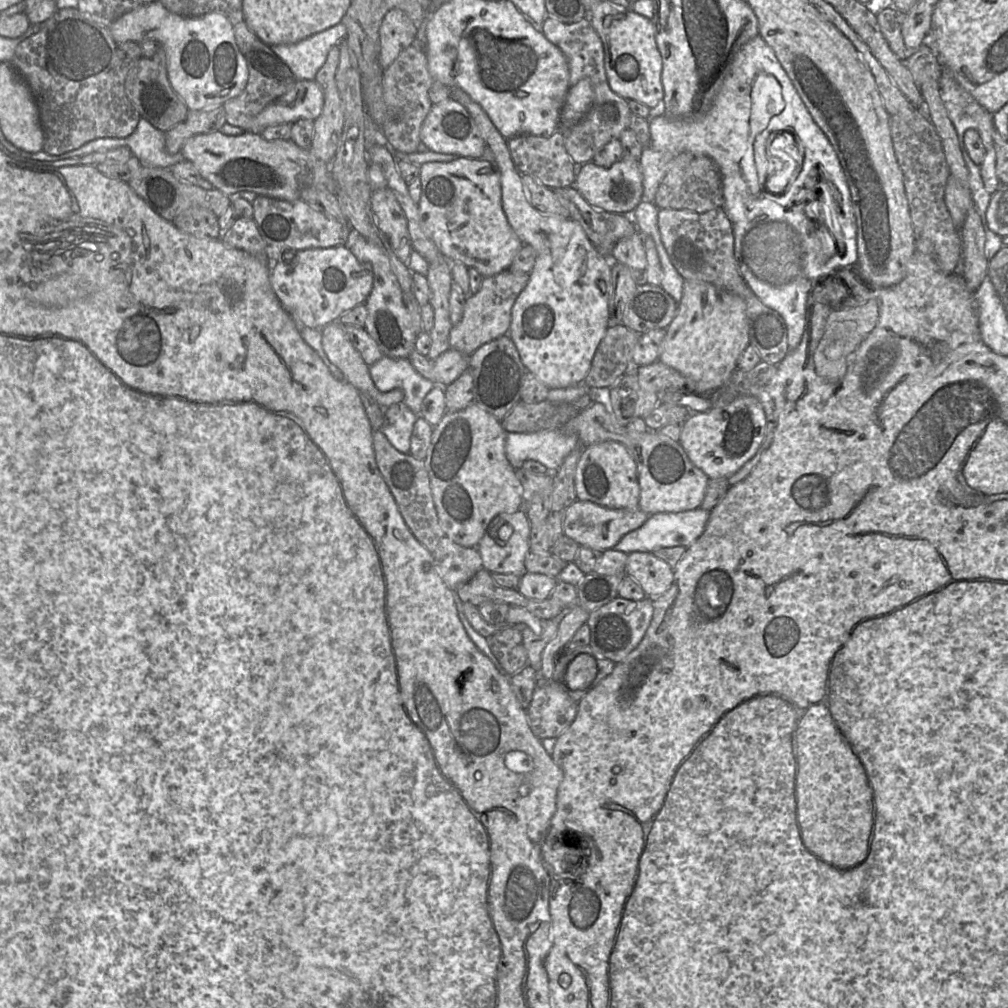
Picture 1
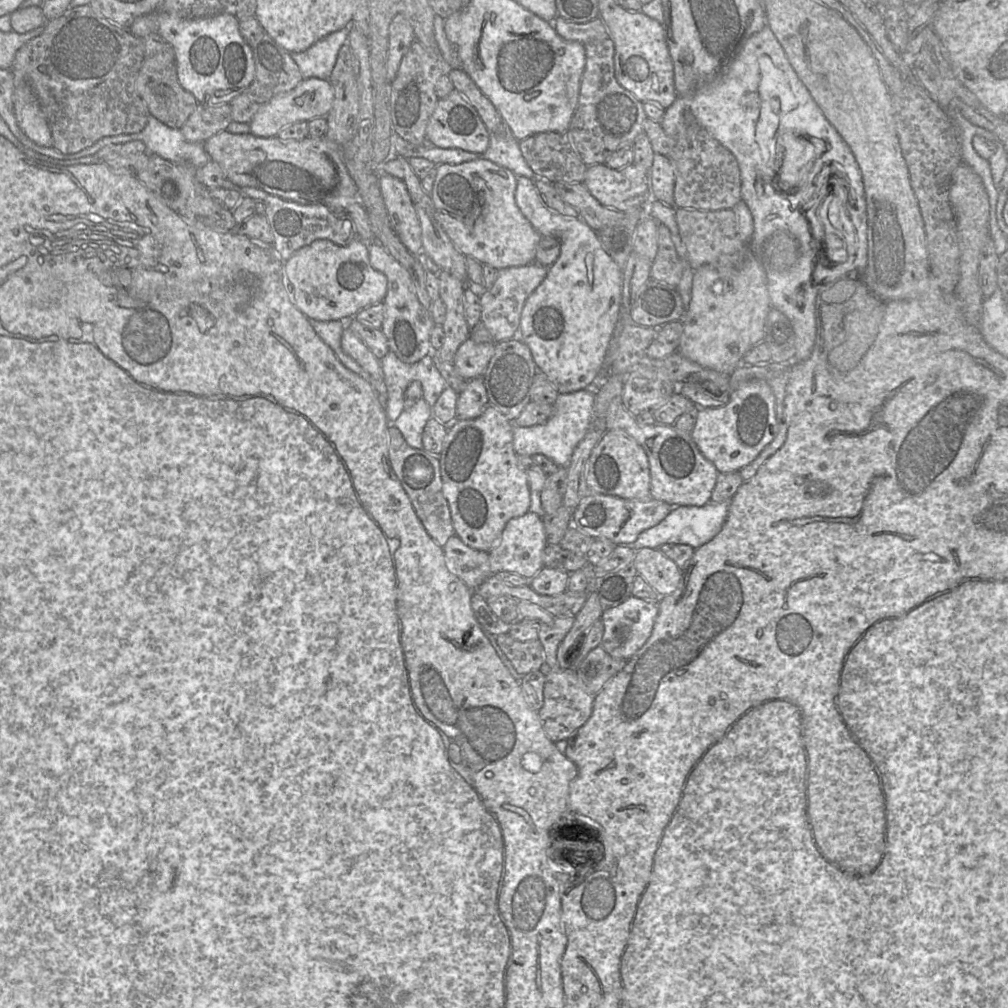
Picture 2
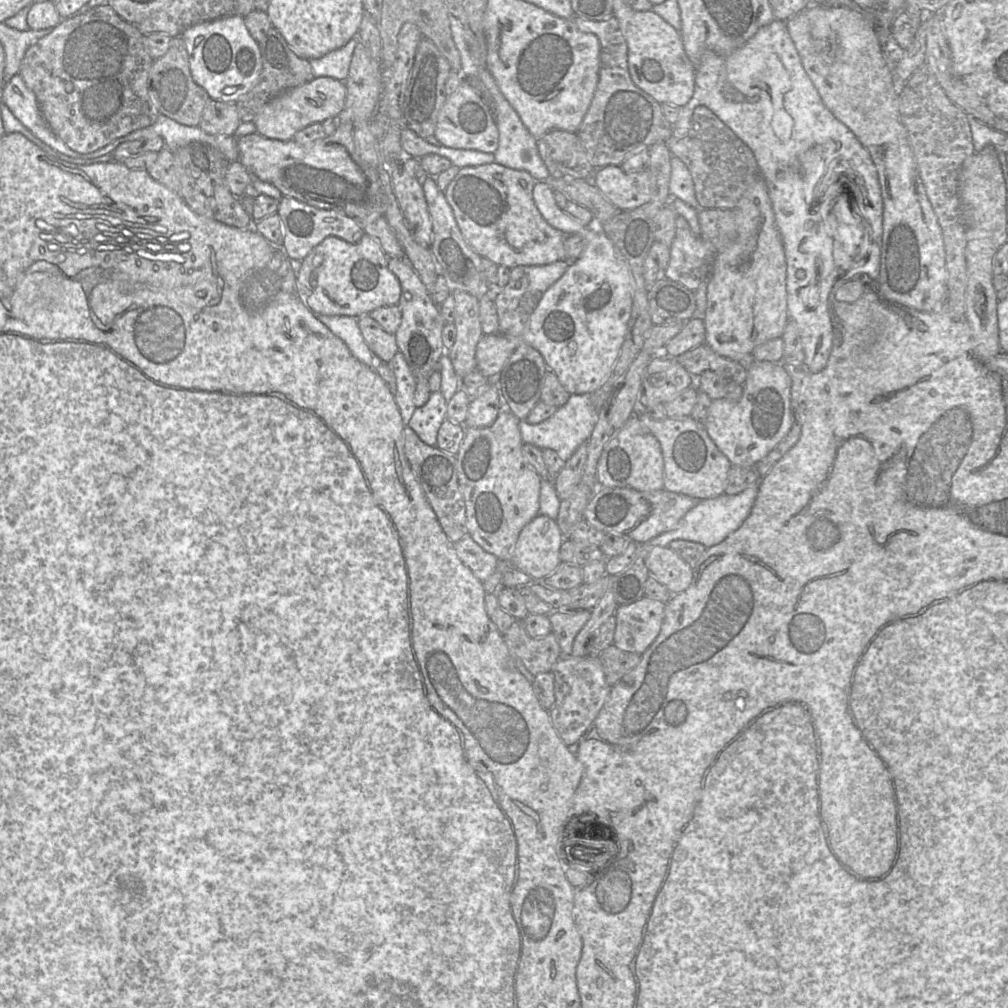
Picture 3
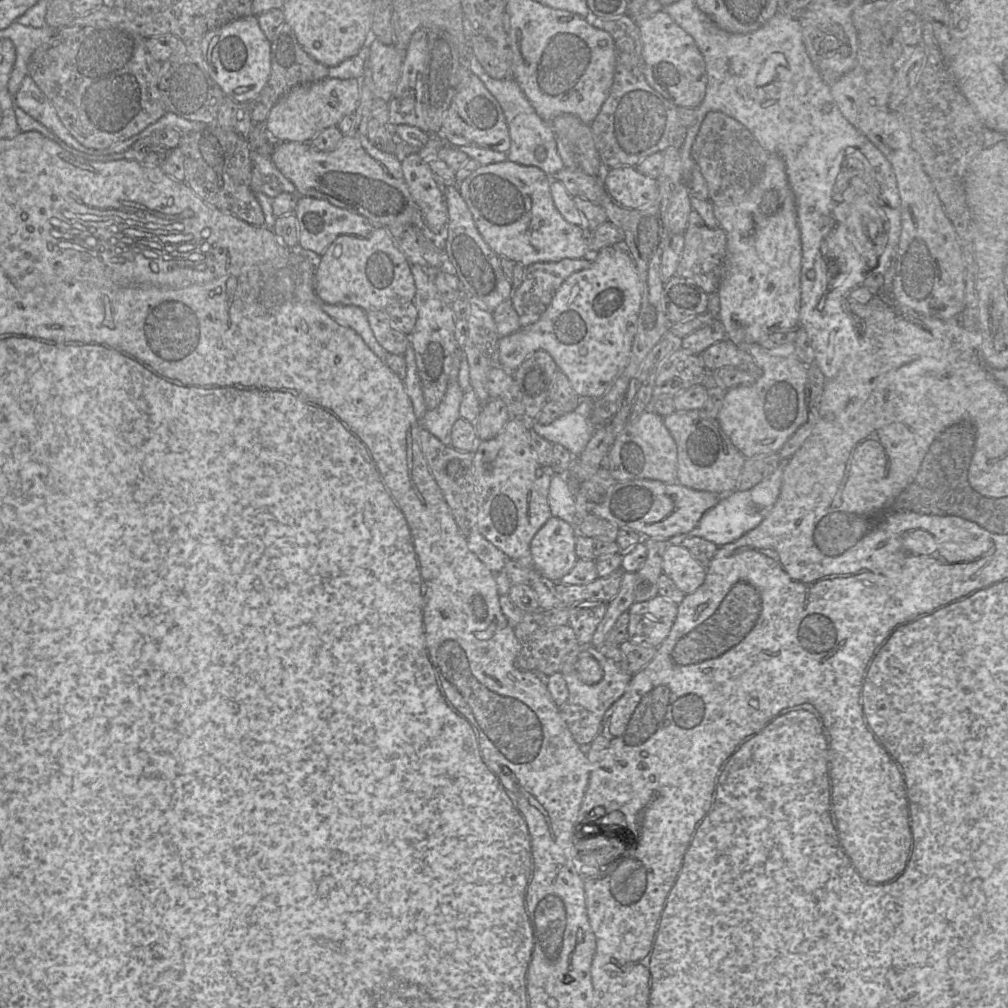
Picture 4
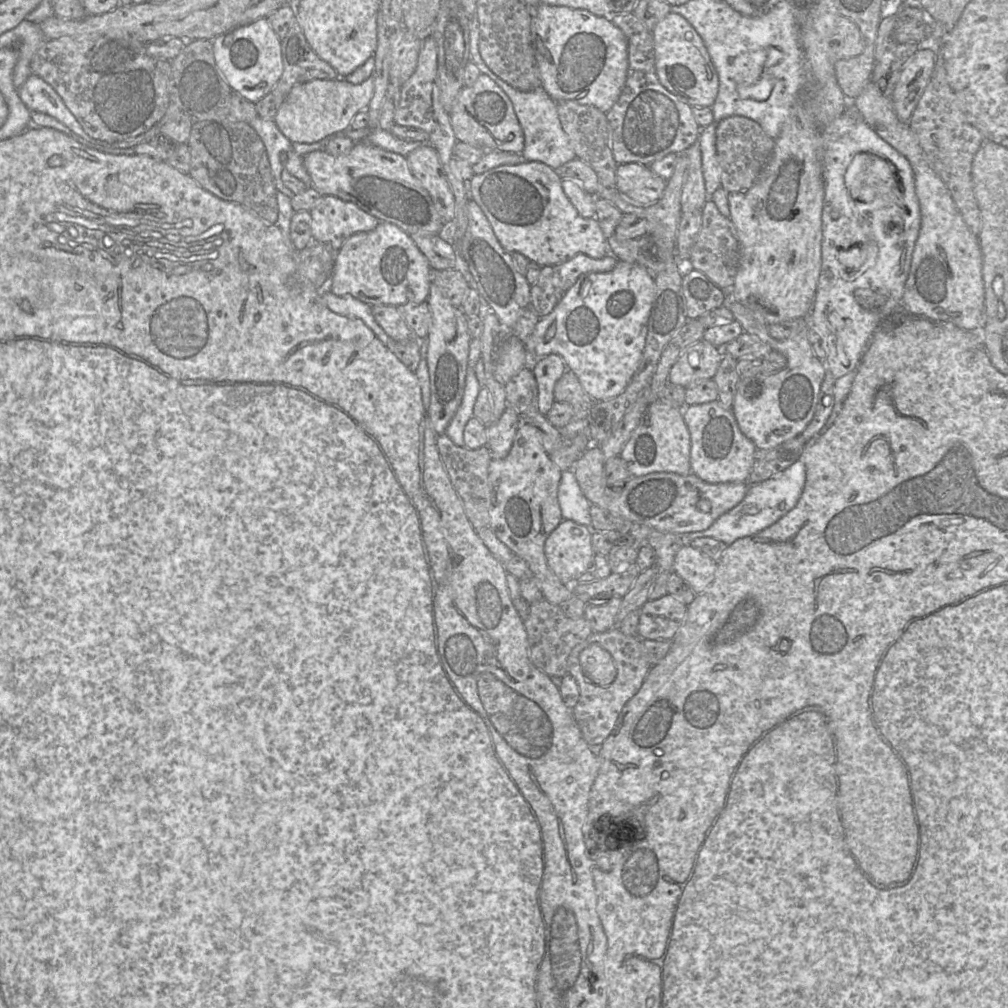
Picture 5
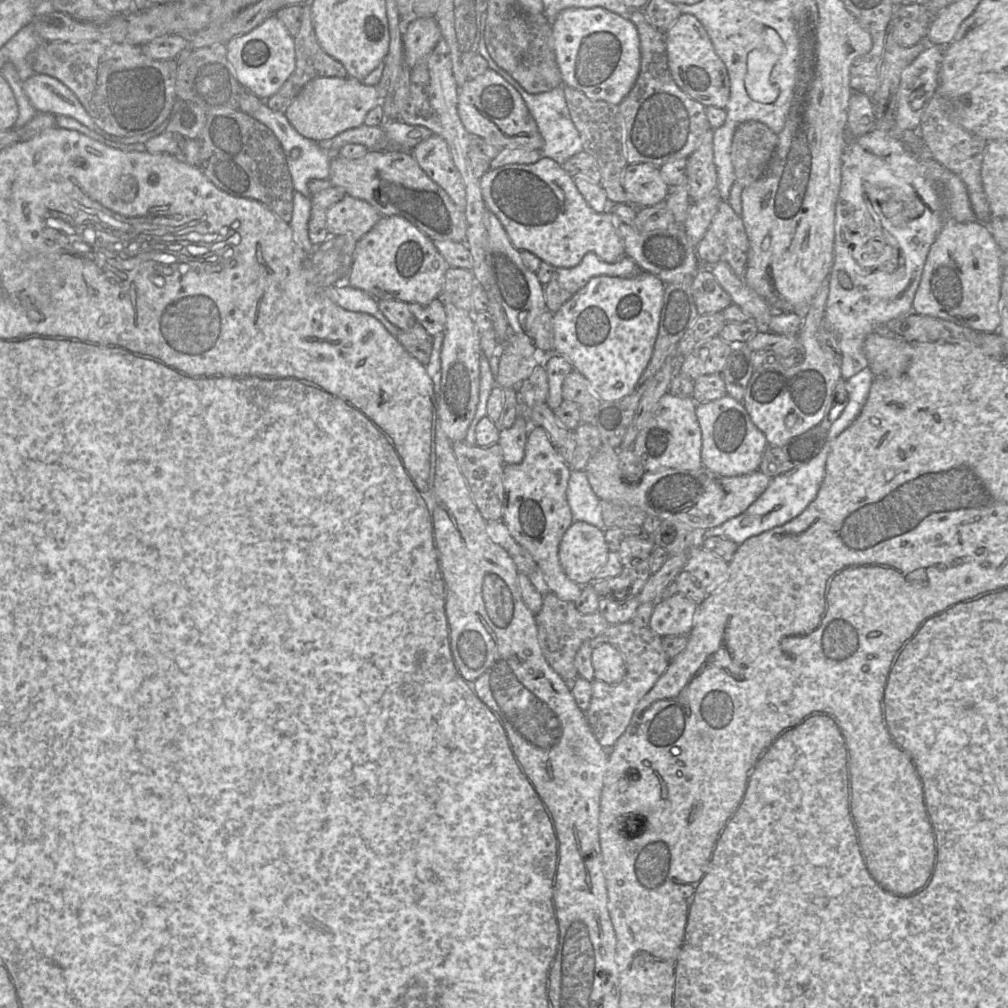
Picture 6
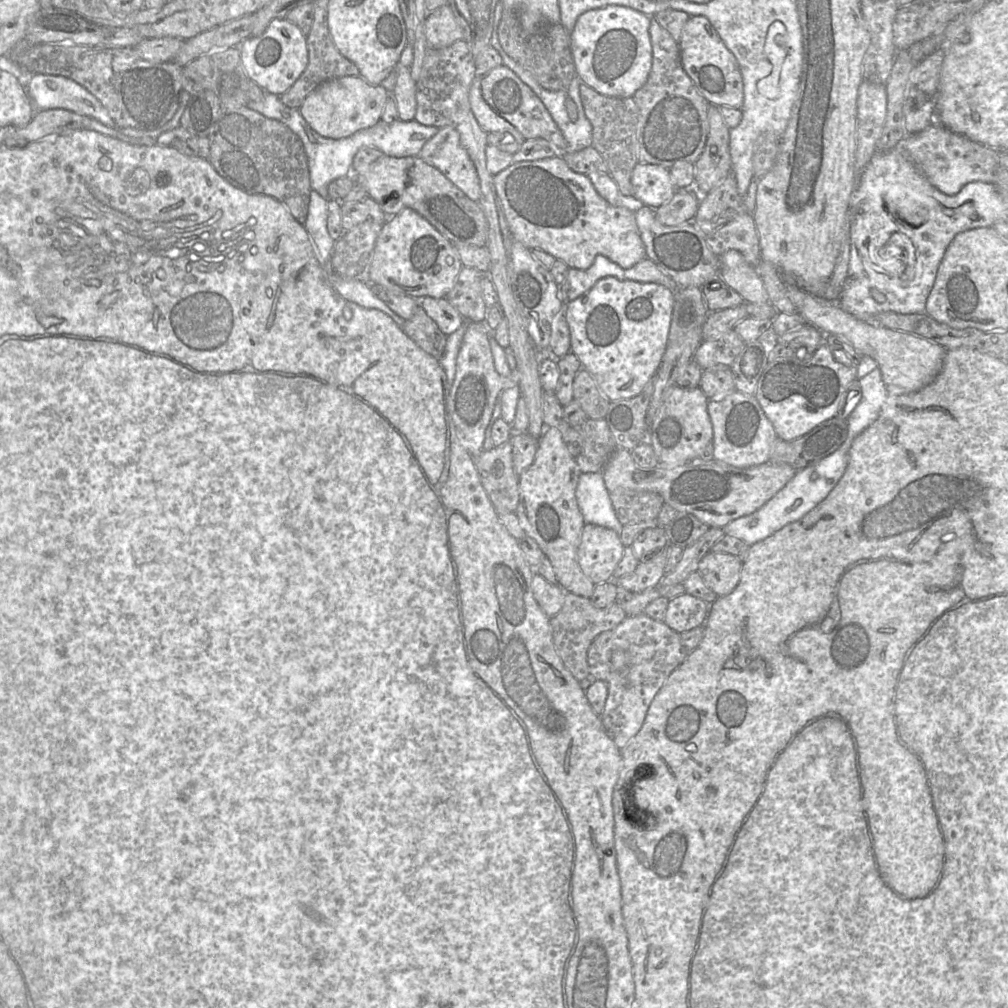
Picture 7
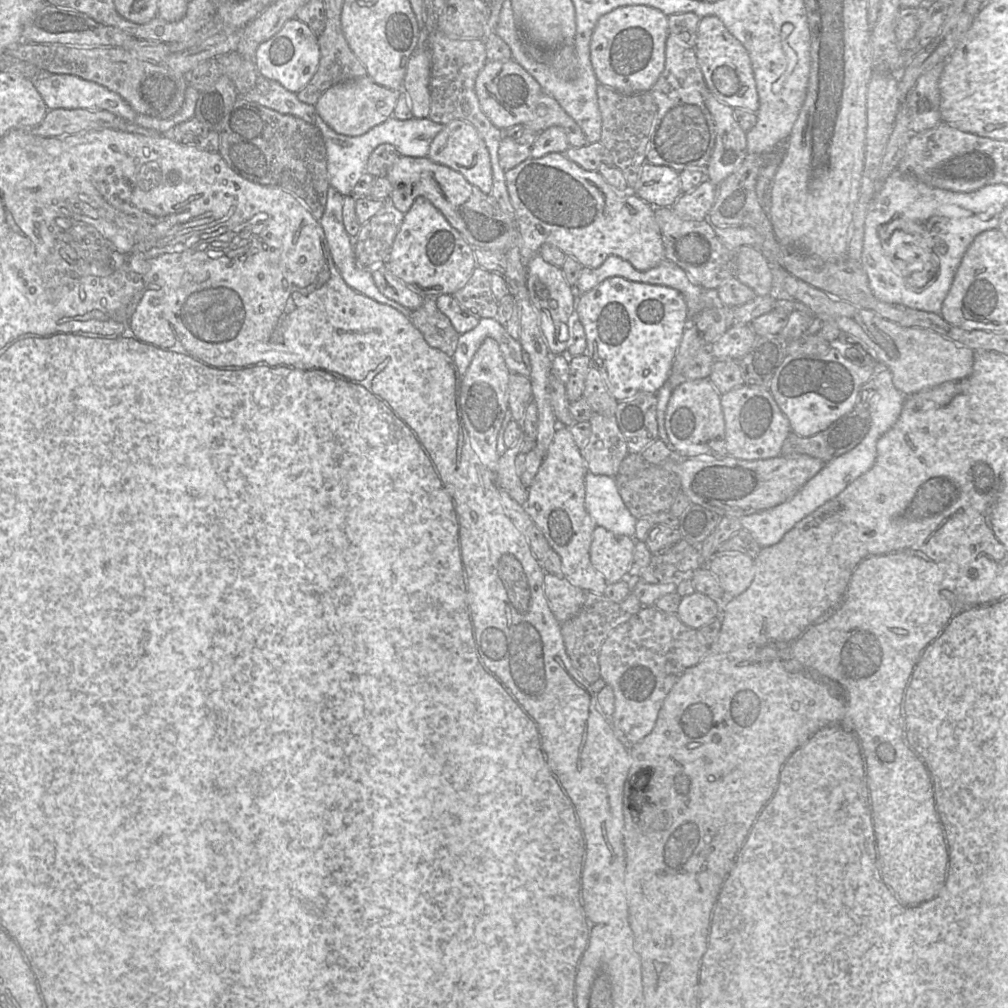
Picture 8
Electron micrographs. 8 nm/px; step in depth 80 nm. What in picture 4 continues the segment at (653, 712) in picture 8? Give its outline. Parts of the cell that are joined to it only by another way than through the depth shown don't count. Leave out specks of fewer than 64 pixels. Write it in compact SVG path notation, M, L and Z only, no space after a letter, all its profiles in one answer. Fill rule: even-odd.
M584 643L577 646L566 655L560 673L562 674L568 688L568 698L565 704L560 707L560 712L574 740L582 748L586 748L599 734L606 712L626 691L632 676L626 669L626 659L617 645L594 646ZM593 656L603 668L604 675L600 682L595 684L584 683L576 670L576 663L579 658Z

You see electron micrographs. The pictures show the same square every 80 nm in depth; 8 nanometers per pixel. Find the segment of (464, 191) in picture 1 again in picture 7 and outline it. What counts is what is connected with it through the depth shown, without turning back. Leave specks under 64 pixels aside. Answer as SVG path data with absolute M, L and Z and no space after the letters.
M562 156L513 163L493 176L498 204L514 240L530 250L542 249L570 268L587 269L598 255L628 269L646 258L635 212L611 205L593 186L590 177L571 170Z

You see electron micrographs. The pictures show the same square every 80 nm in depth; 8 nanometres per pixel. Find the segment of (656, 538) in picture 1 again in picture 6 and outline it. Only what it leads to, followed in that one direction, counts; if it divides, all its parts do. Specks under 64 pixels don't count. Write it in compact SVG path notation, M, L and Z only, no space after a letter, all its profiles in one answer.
M825 448L807 464L785 474L771 478L766 490L740 515L719 526L707 529L703 537L720 536L742 544L746 539L781 526L800 515L816 498L825 476L825 466L830 448Z

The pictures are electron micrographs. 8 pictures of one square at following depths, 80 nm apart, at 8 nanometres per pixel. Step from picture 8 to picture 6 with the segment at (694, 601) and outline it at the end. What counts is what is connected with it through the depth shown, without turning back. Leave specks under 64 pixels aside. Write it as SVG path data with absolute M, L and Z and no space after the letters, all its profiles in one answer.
M675 594L654 604L648 627L661 637L689 634L698 604Z

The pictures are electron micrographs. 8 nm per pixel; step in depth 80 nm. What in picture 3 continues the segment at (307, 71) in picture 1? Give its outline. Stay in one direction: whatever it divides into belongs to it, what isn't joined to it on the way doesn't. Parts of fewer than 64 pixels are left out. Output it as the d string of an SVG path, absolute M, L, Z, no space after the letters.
M355 37L343 47L333 50L321 58L308 59L314 77L330 77L344 81L348 76L356 45L357 39Z

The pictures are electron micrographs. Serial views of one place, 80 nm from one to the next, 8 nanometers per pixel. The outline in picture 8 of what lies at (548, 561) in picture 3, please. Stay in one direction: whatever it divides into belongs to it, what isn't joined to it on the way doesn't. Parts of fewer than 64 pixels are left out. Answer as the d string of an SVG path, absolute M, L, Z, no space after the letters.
M595 527L590 560L608 584L623 581L630 576L636 542L634 537L616 534L604 527Z

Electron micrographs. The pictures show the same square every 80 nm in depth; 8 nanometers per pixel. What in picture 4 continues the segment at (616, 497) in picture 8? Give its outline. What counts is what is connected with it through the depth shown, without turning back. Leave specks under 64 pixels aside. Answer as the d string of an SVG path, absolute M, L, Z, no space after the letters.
M553 476L549 486L548 501L553 517L578 526L575 497L566 476Z

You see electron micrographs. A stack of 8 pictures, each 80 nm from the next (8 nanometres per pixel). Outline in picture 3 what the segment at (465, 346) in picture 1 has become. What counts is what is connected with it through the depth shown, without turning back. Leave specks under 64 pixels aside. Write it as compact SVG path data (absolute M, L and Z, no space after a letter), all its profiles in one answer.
M558 260L551 264L517 266L509 269L507 283L493 294L492 298L499 325L499 332L495 334L520 336L526 330L530 316L545 292L564 275L571 262Z

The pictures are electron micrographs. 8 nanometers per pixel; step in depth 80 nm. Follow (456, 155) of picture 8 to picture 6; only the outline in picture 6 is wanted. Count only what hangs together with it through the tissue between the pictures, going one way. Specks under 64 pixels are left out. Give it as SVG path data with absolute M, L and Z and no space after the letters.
M432 135L413 148L411 155L425 173L447 192L461 210L464 210L466 204L465 184L454 164L445 139L438 135Z

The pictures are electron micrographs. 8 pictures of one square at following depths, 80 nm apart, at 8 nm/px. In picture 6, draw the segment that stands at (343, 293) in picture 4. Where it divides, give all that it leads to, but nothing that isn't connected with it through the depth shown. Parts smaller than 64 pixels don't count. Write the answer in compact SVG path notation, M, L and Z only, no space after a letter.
M382 217L357 241L353 262L346 277L347 285L363 290L376 300L399 300L408 303L428 303L443 291L445 273L450 268L437 250L434 240L403 217Z

